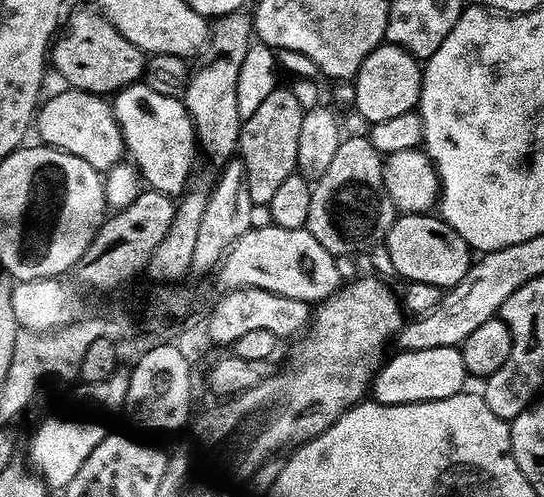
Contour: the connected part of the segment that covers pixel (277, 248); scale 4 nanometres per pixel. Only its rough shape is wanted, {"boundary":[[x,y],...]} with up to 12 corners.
{"boundary":[[255,226],[216,271],[225,290],[319,303],[342,283],[306,228]]}

